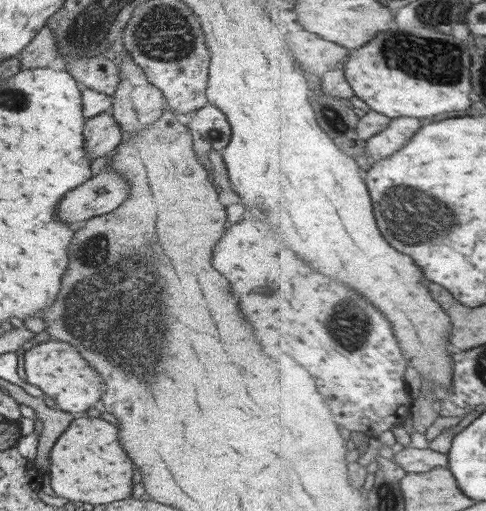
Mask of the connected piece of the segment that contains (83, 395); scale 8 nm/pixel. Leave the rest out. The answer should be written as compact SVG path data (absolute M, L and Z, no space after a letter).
M44 341L28 350L25 350L22 358L25 382L40 389L44 395L54 400L56 408L64 412L72 413L90 408L94 402L98 402L102 394L100 378L88 368L88 364L82 357L72 350L72 346L64 342Z

